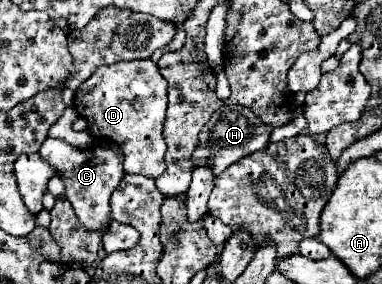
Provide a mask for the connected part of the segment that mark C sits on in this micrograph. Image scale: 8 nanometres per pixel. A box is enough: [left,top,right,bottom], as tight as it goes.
[38,138,124,232]

